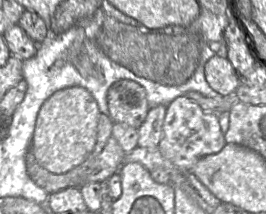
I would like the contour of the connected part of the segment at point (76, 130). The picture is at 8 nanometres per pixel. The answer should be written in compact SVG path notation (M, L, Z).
M81 86L56 91L41 106L30 151L37 162L53 174L63 174L80 165L93 150L101 112L92 94Z

